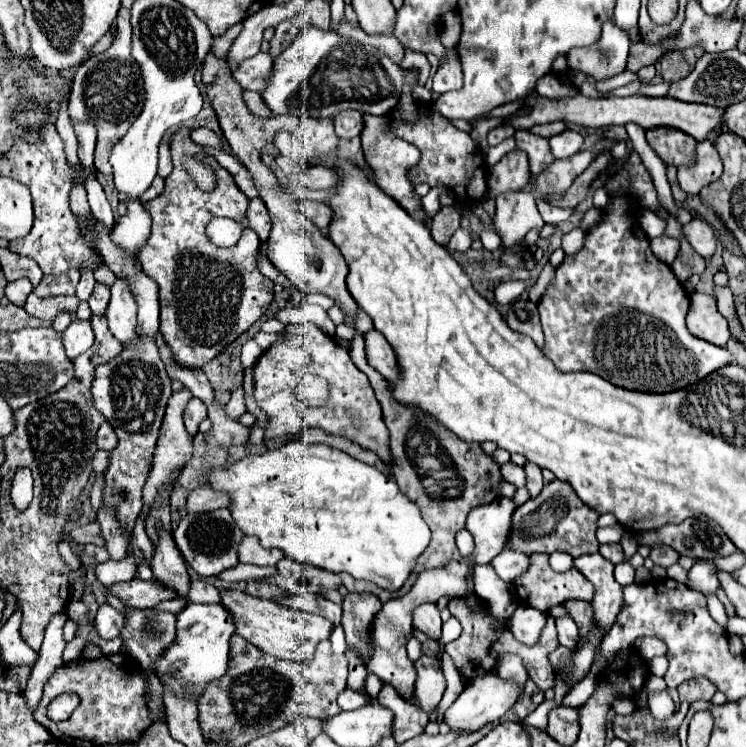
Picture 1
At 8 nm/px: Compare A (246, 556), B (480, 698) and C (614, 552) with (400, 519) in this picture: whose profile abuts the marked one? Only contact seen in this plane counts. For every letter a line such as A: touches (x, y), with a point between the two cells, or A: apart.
A: touches (264, 546)
B: apart
C: apart

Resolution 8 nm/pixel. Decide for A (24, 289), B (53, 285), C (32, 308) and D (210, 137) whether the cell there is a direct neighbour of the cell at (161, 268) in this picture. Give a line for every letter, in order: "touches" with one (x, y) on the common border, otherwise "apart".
A: apart
B: apart
C: apart
D: touches (193, 140)

